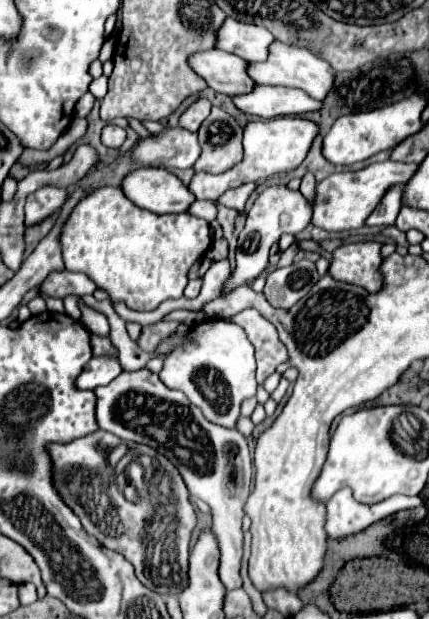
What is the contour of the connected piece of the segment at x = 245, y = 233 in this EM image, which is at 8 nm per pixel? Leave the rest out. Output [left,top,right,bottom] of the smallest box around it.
[225,185,311,293]

